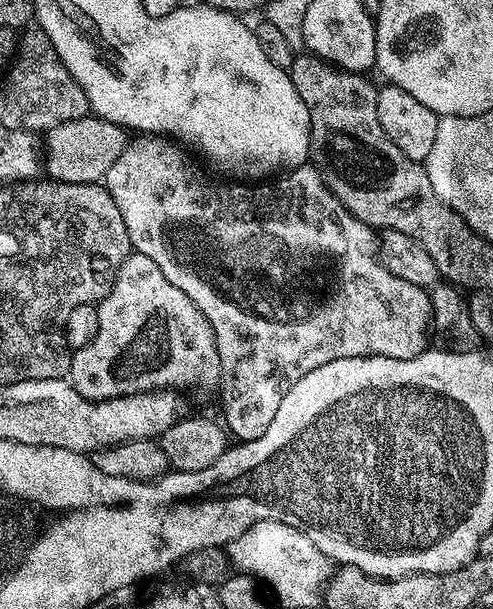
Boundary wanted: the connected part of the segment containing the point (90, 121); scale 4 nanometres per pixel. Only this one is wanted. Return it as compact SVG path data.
M86 115L75 121L68 121L44 134L43 143L47 148L45 165L47 173L49 169L48 176L54 181L80 185L104 182L107 171L111 171L115 159L123 155L130 140L130 134L122 125L116 125L102 117Z

